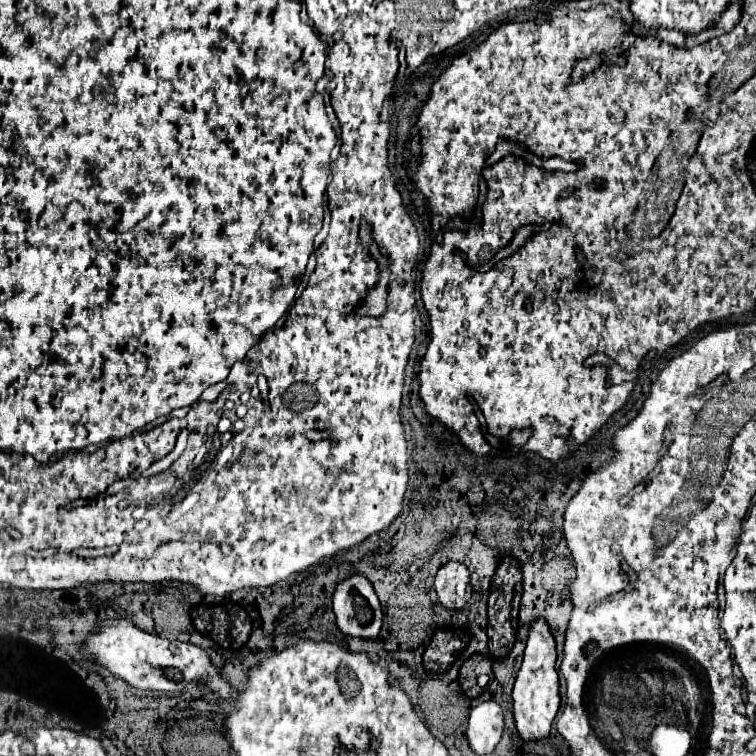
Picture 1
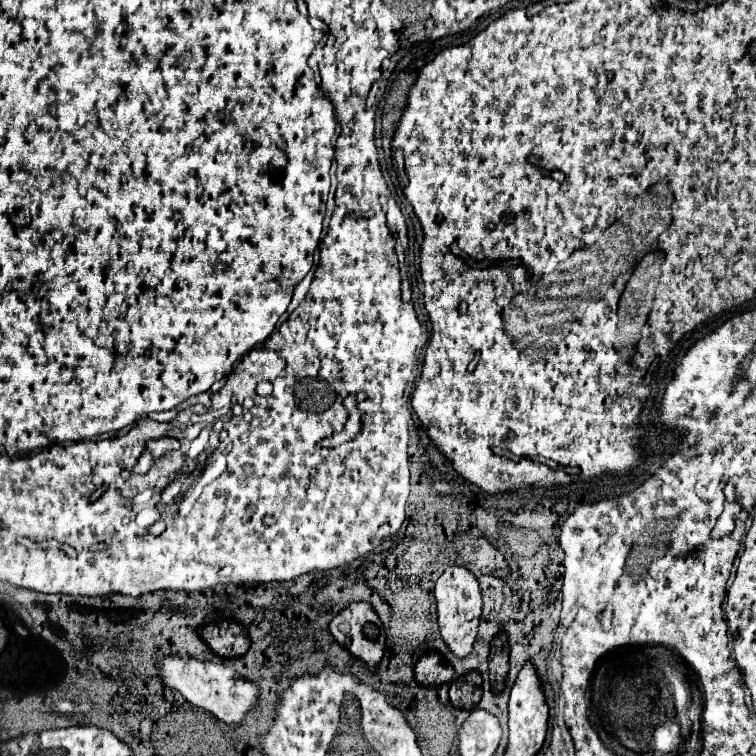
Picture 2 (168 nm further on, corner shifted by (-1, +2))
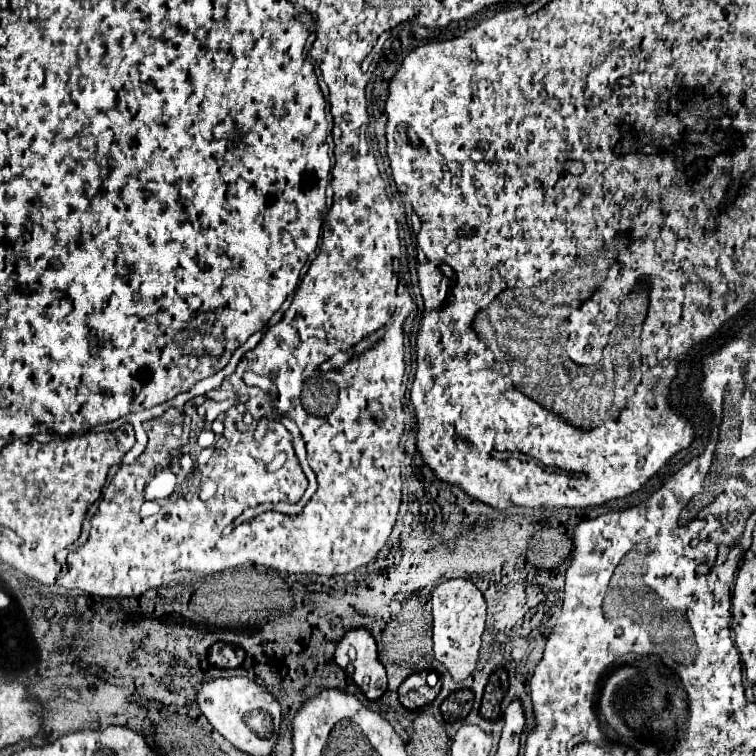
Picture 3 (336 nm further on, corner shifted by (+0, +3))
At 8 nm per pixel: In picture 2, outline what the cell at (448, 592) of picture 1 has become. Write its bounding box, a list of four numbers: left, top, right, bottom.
[435,566,481,658]

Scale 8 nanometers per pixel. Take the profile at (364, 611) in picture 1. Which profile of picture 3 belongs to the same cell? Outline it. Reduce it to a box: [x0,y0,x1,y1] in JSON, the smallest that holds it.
[334,629,386,699]

